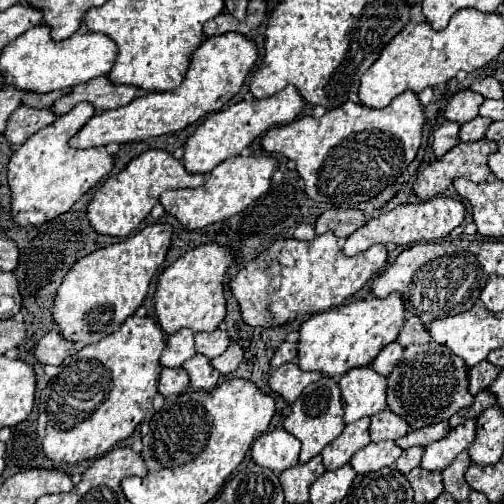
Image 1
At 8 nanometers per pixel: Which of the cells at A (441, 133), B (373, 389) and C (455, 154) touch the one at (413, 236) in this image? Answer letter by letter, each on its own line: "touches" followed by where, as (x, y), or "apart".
A: apart
B: apart
C: touches (432, 197)

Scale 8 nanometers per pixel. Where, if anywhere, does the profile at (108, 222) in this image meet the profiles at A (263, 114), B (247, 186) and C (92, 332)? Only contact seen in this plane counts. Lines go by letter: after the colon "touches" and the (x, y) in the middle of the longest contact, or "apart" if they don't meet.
A: touches (190, 171)
B: touches (180, 188)
C: touches (128, 235)

